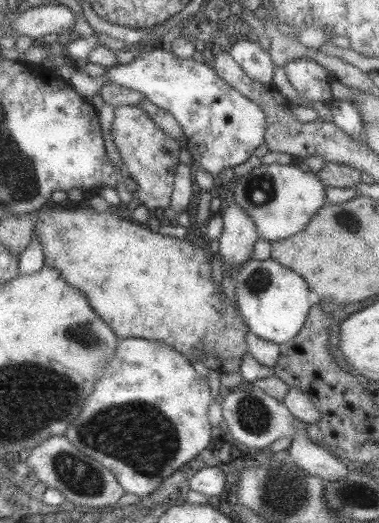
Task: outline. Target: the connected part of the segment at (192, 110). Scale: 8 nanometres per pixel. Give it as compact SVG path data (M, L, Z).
M167 47L143 52L128 63L108 67L104 76L109 83L140 92L151 104L169 112L185 135L191 160L212 176L223 168L244 163L264 142L265 115L252 100L222 81L213 67L178 57Z

